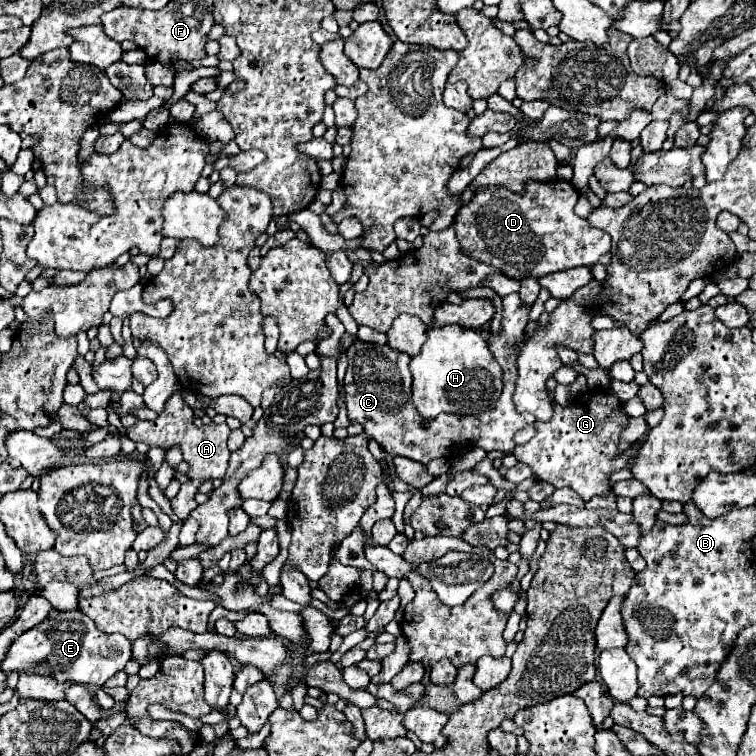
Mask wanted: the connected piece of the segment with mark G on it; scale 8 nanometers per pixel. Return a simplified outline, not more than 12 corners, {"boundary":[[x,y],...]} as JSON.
{"boundary":[[589,391],[515,447],[541,481],[583,501],[611,491],[629,421]]}

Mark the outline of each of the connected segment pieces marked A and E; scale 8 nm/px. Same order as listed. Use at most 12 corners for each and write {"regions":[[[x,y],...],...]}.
{"regions":[[[183,391],[155,421],[127,429],[135,443],[181,447],[189,481],[171,501],[185,521],[195,491],[225,475],[227,423],[195,427]],[[65,611],[25,631],[1,669],[101,687],[131,641]]]}

